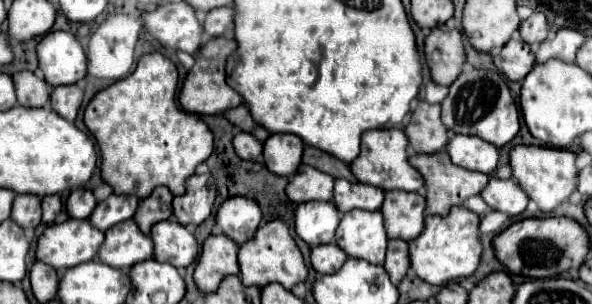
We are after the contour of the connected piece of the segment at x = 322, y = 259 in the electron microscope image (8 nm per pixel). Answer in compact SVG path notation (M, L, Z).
M336 243L318 245L318 247L312 247L310 251L310 263L316 273L336 273L346 259L348 255L344 255L344 251L336 247Z

